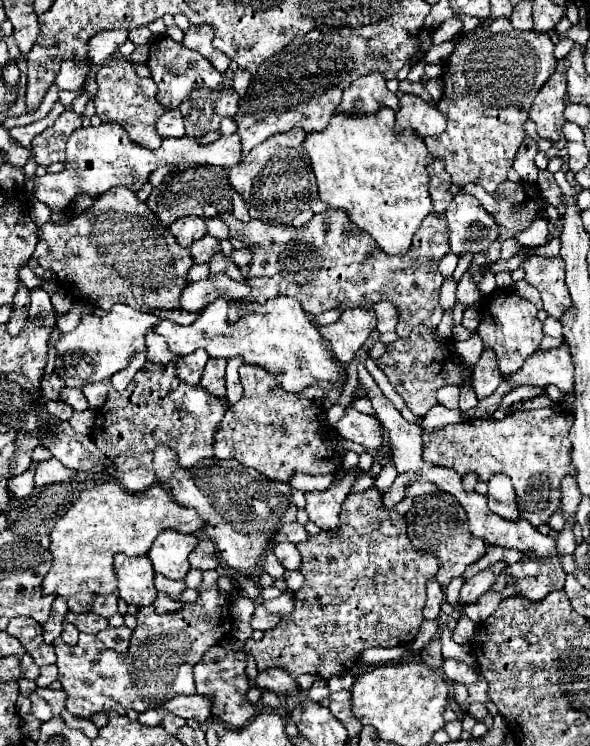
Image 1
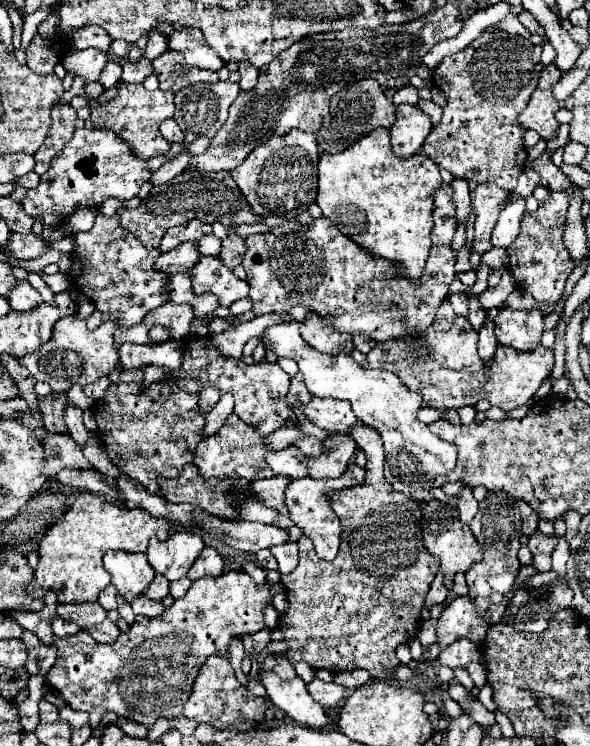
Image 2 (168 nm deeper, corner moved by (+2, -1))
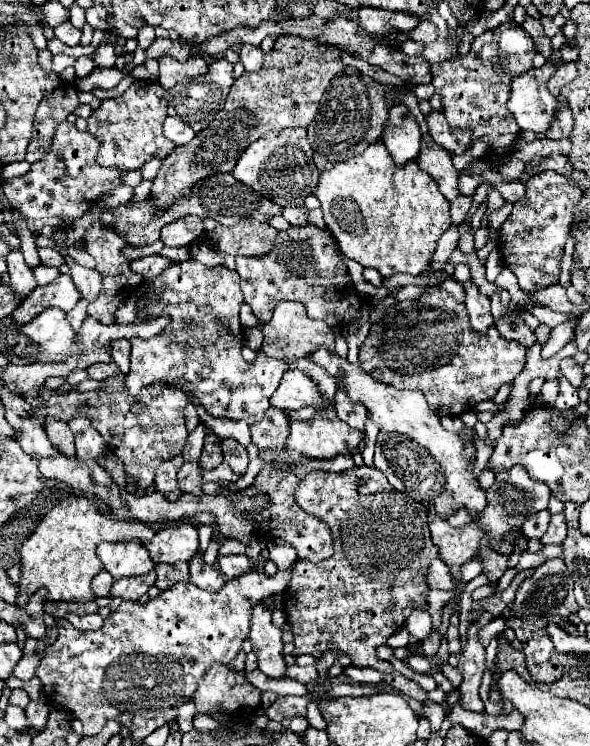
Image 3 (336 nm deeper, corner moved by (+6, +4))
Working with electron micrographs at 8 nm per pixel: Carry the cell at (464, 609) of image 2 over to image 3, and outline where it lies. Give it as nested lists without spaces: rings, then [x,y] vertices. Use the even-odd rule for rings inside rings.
[[[432,630],[432,632],[422,640],[422,650],[424,650],[424,654],[426,654],[426,656],[434,656],[434,654],[438,652],[440,644],[442,644],[440,634],[438,634],[436,630]]]

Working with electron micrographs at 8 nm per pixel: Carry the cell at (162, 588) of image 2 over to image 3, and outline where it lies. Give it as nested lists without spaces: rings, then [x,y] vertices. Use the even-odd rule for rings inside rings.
[[[156,572],[132,578],[120,578],[112,586],[112,596],[122,596],[124,600],[138,600],[148,592],[150,586],[154,586],[154,582],[156,582]]]

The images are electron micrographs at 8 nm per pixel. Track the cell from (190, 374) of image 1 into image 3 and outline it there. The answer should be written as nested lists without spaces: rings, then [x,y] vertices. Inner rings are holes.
[[[186,260],[166,268],[154,280],[154,290],[148,294],[148,300],[142,300],[138,304],[138,320],[144,320],[146,316],[168,314],[172,322],[166,326],[166,330],[160,336],[154,336],[150,340],[132,338],[132,366],[126,376],[128,392],[138,394],[140,388],[156,380],[162,380],[166,384],[178,386],[180,390],[186,388],[186,394],[194,394],[202,402],[206,412],[216,418],[226,418],[232,422],[244,420],[248,426],[260,422],[270,408],[270,396],[276,392],[284,372],[288,370],[288,364],[278,358],[268,358],[262,352],[258,352],[254,362],[246,362],[242,358],[240,348],[244,346],[244,336],[240,336],[240,320],[238,320],[238,310],[242,302],[244,296],[240,290],[240,276],[238,272],[232,272],[226,266],[206,268],[196,260]]]

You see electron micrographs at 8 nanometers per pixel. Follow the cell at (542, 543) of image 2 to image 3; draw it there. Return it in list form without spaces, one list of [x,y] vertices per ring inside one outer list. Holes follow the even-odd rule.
[[[556,514],[556,516],[552,516],[552,520],[548,524],[548,530],[540,538],[540,542],[544,546],[546,544],[562,544],[564,538],[566,538],[566,520],[564,520],[564,514]]]

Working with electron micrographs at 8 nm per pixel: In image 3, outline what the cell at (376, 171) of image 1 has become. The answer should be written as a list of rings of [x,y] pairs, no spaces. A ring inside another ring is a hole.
[[[382,140],[370,144],[360,156],[338,162],[334,168],[324,170],[316,188],[316,198],[322,204],[324,222],[336,236],[342,252],[366,268],[376,268],[384,278],[398,272],[418,276],[432,260],[438,238],[452,224],[450,202],[438,192],[434,178],[426,176],[416,160],[410,160],[404,166],[396,166]]]

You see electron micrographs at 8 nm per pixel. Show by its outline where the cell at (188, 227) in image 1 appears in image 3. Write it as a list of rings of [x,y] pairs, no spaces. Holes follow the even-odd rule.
[[[184,216],[182,220],[166,224],[160,232],[160,240],[164,242],[164,246],[188,246],[198,240],[202,232],[204,224],[198,216]]]

